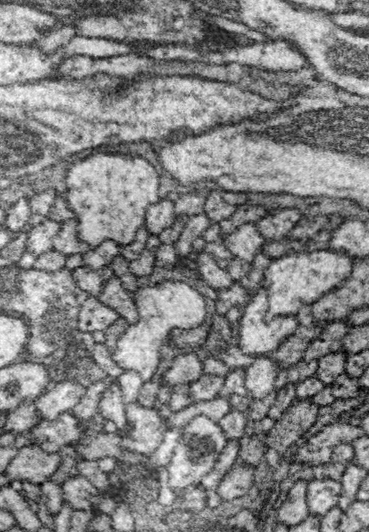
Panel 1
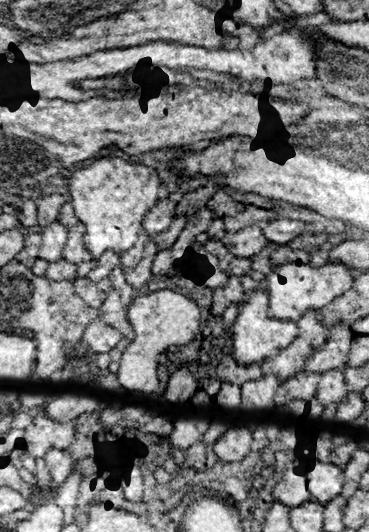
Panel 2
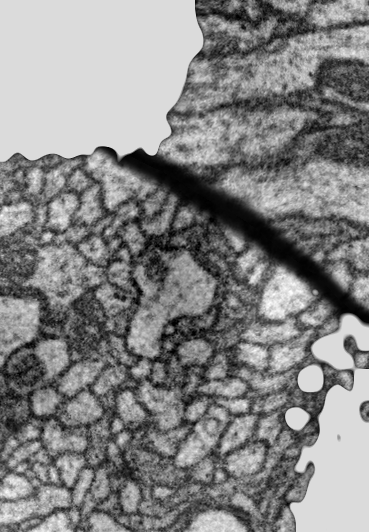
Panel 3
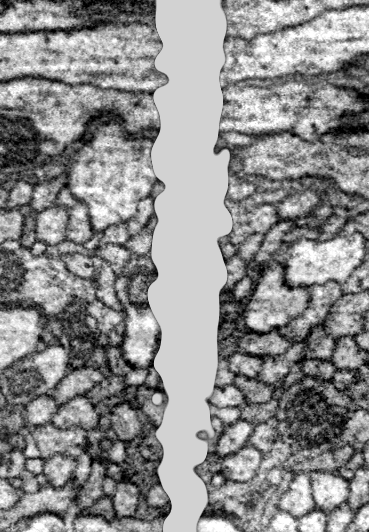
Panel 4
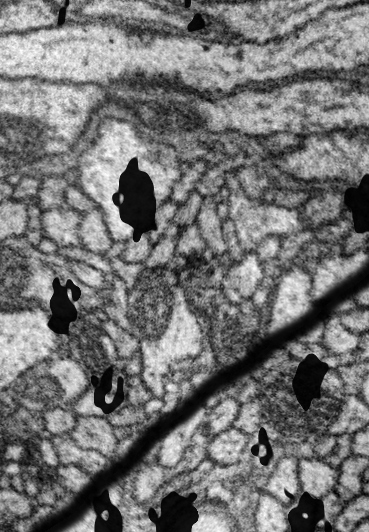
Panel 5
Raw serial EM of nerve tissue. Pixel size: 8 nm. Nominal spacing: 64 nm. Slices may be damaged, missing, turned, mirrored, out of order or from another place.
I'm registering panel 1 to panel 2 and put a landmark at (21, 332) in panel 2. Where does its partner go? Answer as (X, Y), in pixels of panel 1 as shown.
(15, 311)

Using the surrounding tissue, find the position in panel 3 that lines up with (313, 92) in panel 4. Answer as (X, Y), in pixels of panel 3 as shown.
(302, 110)

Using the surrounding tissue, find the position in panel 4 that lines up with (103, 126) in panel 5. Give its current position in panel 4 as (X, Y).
(94, 122)

